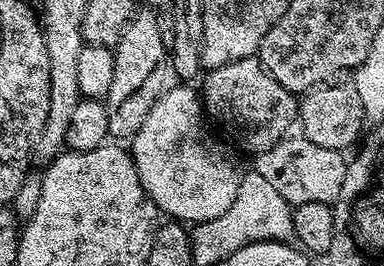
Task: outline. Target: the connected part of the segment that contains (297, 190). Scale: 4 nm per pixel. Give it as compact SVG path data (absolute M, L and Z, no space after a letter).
M298 119L292 122L286 136L275 147L262 154L263 160L266 160L264 168L271 174L273 187L292 206L312 201L331 205L337 201L348 163L344 157L342 152L316 147L309 142Z

